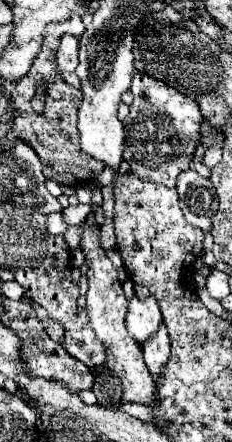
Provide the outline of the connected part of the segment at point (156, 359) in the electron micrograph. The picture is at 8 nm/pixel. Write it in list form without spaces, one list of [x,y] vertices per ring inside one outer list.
[[[161,324],[159,330],[149,340],[143,342],[143,352],[145,352],[145,364],[155,378],[157,374],[161,374],[161,370],[171,354],[171,340],[169,340],[165,324]]]

